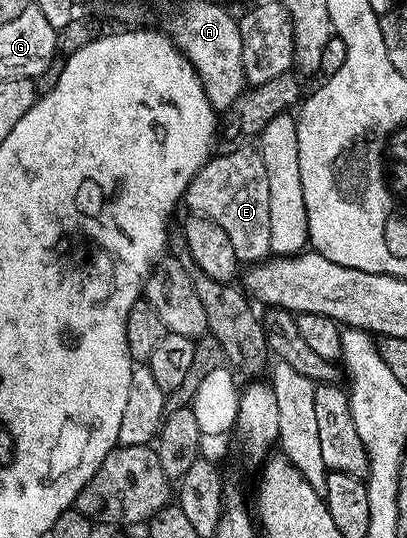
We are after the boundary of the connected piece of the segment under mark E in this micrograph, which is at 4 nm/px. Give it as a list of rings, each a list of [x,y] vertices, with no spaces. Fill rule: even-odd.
[[[258,150],[227,151],[224,155],[218,155],[208,159],[206,165],[191,178],[185,196],[185,207],[187,203],[191,213],[212,219],[217,225],[221,225],[233,244],[233,253],[239,258],[240,264],[254,265],[272,254],[269,241],[269,173],[265,173],[265,161]]]

